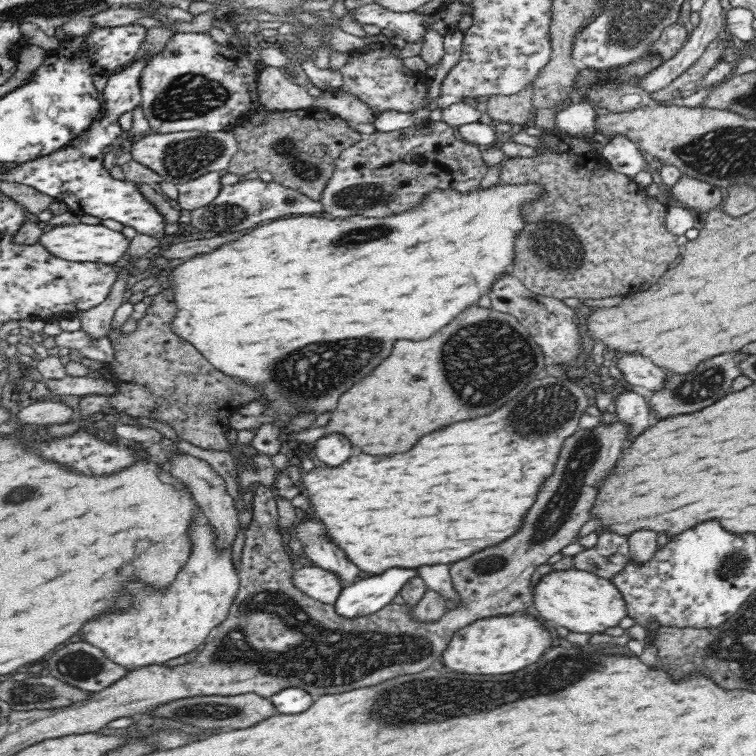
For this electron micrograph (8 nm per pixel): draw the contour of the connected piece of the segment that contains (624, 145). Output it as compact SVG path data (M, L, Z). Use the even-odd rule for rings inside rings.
M617 134L603 146L601 155L612 170L631 179L645 170L646 155L628 137Z

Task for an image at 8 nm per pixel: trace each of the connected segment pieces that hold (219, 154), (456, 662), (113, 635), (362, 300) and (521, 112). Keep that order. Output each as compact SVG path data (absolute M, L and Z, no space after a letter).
M189 130L141 136L132 144L132 158L159 174L163 180L172 184L184 184L210 172L227 169L231 158L238 150L238 143L233 131L204 132Z
M522 612L508 615L490 616L480 618L468 626L459 628L450 639L447 649L441 654L443 666L452 672L460 674L510 674L518 672L528 664L534 664L542 652L548 652L551 643L550 633L543 627L544 623L535 619L532 615L524 615Z
M192 522L188 530L192 554L170 590L150 590L144 582L128 582L126 590L134 596L128 610L108 612L88 620L82 628L84 640L104 651L113 663L126 667L127 672L186 655L202 644L211 630L224 622L239 588L239 573L232 563L231 548L216 548L216 534L210 524Z
M526 182L526 184L496 184L487 189L478 188L470 190L468 194L460 194L458 190L442 190L441 188L436 188L434 192L428 191L426 196L422 198L420 204L416 204L414 208L406 210L406 212L400 212L400 214L392 214L392 216L384 216L384 218L366 218L365 216L352 216L348 218L338 218L333 217L333 219L326 219L326 217L314 217L312 215L297 215L297 216L288 216L282 219L276 219L275 221L265 222L259 226L253 227L247 232L243 232L243 235L240 235L236 240L227 242L210 252L210 254L200 254L200 256L194 256L194 258L185 259L184 264L176 266L172 272L170 272L170 286L174 290L174 300L176 300L176 306L178 306L178 312L172 320L172 332L176 334L176 337L180 337L184 341L188 341L190 344L194 344L194 347L198 349L198 352L202 352L202 356L213 364L218 370L221 370L223 374L228 376L234 376L234 378L240 378L244 380L248 386L259 386L261 388L261 396L258 399L268 401L268 412L270 416L274 416L277 420L282 420L282 424L286 420L292 420L294 416L304 415L307 413L316 413L316 415L321 415L323 413L336 411L337 402L344 394L348 392L356 382L360 382L366 374L370 374L390 352L392 352L392 346L396 340L424 340L428 336L432 336L434 332L438 332L442 326L446 326L448 322L452 322L462 310L466 310L470 304L474 304L482 294L488 294L490 292L490 284L498 278L498 274L502 272L507 272L506 268L512 266L514 262L514 236L518 234L518 230L524 228L524 220L518 212L518 208L522 204L526 204L528 201L534 201L541 199L548 191L544 186L539 186L539 184L534 184L533 182Z
M526 85L520 92L511 95L495 94L487 97L482 102L482 107L494 120L521 124L528 122L534 110L532 96L534 87Z

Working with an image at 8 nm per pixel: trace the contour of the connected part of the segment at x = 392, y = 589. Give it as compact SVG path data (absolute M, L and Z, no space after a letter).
M394 567L379 575L368 575L341 590L335 600L338 615L358 620L361 616L374 614L390 604L398 596L406 580L418 576L416 569Z

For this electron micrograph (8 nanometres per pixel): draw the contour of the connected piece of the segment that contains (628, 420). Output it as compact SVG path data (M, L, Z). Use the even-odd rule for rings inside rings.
M615 388L615 391L611 412L616 415L618 421L632 426L632 430L628 432L628 442L632 442L636 434L642 434L648 428L650 406L639 393L620 388Z

